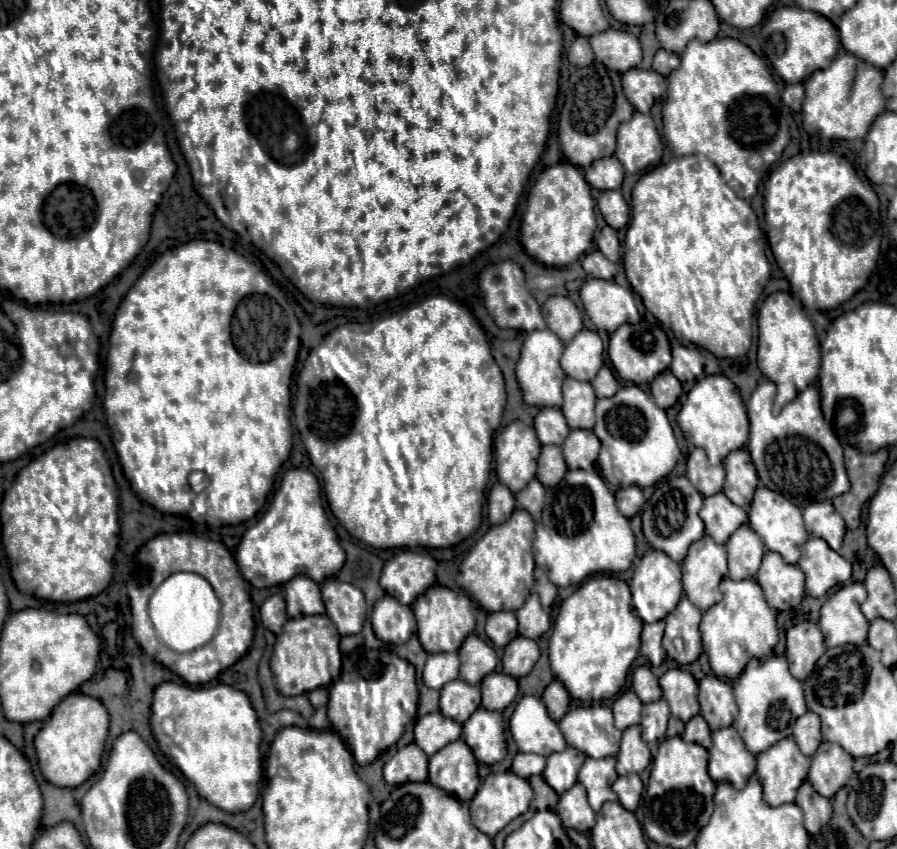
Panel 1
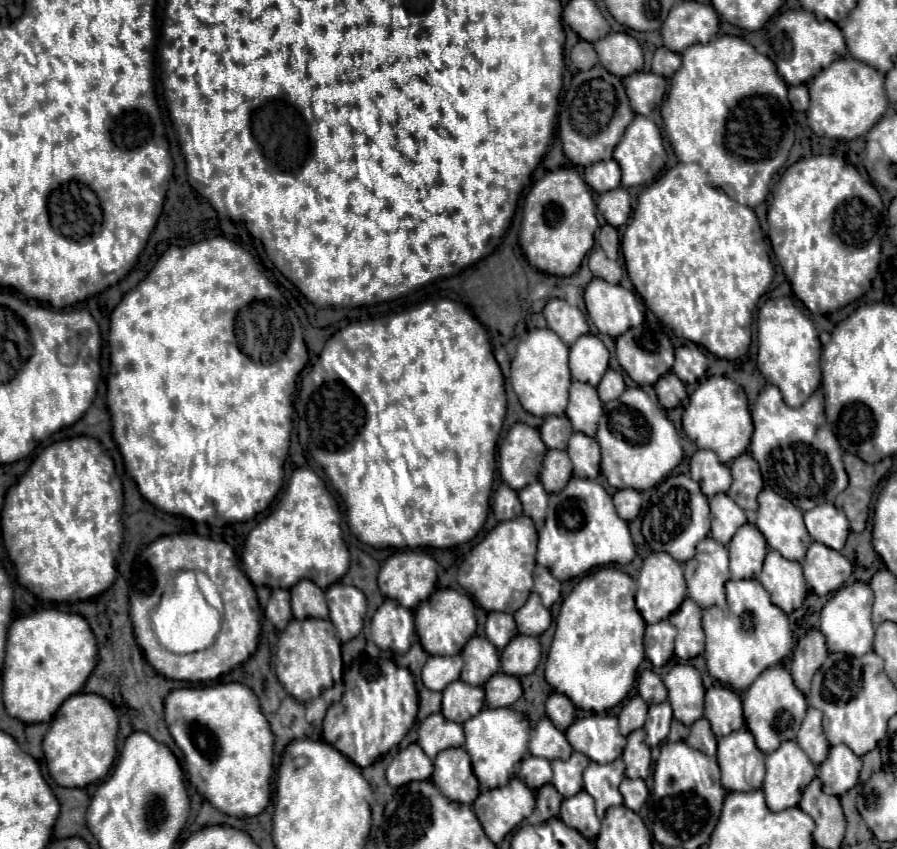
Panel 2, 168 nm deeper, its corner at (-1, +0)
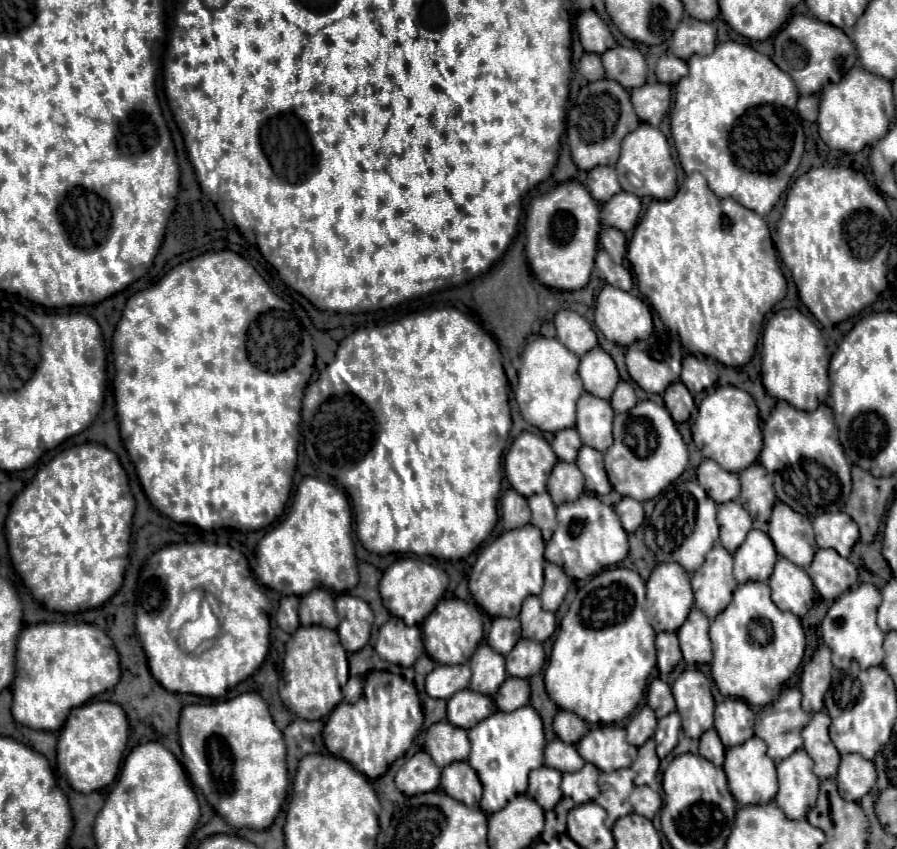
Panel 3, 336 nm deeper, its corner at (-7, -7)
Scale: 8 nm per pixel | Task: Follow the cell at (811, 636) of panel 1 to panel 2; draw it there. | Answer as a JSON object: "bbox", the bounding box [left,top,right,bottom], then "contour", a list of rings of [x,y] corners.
{"bbox":[790,630,828,692],"contour":[[[810,630],[806,632],[806,636],[802,636],[792,652],[792,666],[790,666],[790,674],[794,678],[794,684],[802,690],[808,692],[810,690],[810,682],[814,672],[824,664],[828,656],[828,648],[826,648],[826,640],[822,636],[822,632],[818,630]]]}

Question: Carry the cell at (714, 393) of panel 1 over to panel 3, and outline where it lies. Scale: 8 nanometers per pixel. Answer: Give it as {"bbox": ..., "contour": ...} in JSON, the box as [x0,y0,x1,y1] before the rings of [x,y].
{"bbox":[692,387,762,473],"contour":[[[718,387],[702,399],[698,417],[692,425],[692,437],[706,459],[714,459],[726,471],[740,473],[744,467],[756,463],[762,451],[762,431],[756,401],[738,387]]]}

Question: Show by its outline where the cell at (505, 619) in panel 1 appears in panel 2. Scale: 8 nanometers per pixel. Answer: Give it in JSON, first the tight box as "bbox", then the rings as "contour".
{"bbox":[486,612,516,648],"contour":[[[490,612],[486,622],[486,636],[496,648],[504,648],[516,636],[514,616],[506,612]]]}

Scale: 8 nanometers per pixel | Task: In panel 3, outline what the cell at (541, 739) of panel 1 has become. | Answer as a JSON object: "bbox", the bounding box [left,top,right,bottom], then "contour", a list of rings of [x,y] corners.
{"bbox":[544,737,584,773],"contour":[[[558,737],[546,745],[544,755],[546,755],[546,765],[558,769],[560,773],[580,771],[580,767],[584,767],[584,759],[578,755],[576,745],[568,745]]]}

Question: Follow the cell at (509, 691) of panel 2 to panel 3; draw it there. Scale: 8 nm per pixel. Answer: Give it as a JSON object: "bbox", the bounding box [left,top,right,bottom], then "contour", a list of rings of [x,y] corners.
{"bbox":[494,677,530,711],"contour":[[[506,677],[502,687],[498,689],[494,701],[496,701],[500,711],[516,711],[516,709],[528,705],[528,701],[530,701],[530,685],[528,685],[528,681],[526,679]]]}

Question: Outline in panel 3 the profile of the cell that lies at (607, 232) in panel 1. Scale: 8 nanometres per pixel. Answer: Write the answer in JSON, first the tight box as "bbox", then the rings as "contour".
{"bbox":[600,229,626,263],"contour":[[[604,229],[600,233],[600,245],[606,249],[616,263],[622,263],[626,257],[626,235],[620,229]]]}

